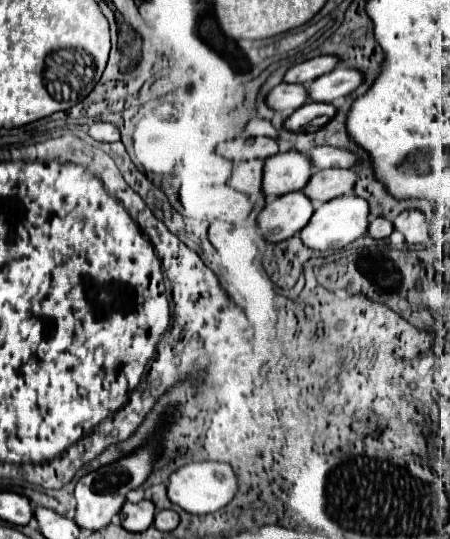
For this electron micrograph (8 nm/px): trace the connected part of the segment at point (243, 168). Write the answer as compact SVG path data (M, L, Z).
M248 160L248 162L238 162L232 170L230 176L230 186L238 192L244 192L248 196L260 194L262 186L262 160Z

